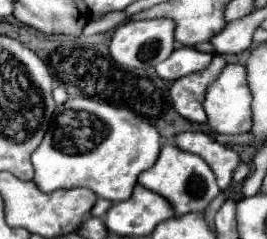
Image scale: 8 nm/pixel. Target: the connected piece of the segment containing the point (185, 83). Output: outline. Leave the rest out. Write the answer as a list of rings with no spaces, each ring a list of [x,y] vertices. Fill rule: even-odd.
[[[216,54],[208,68],[182,76],[172,84],[170,98],[180,116],[184,116],[192,122],[206,122],[206,112],[202,108],[202,100],[204,100],[208,84],[212,84],[214,76],[220,74],[224,64],[226,64],[226,60],[220,54]]]

